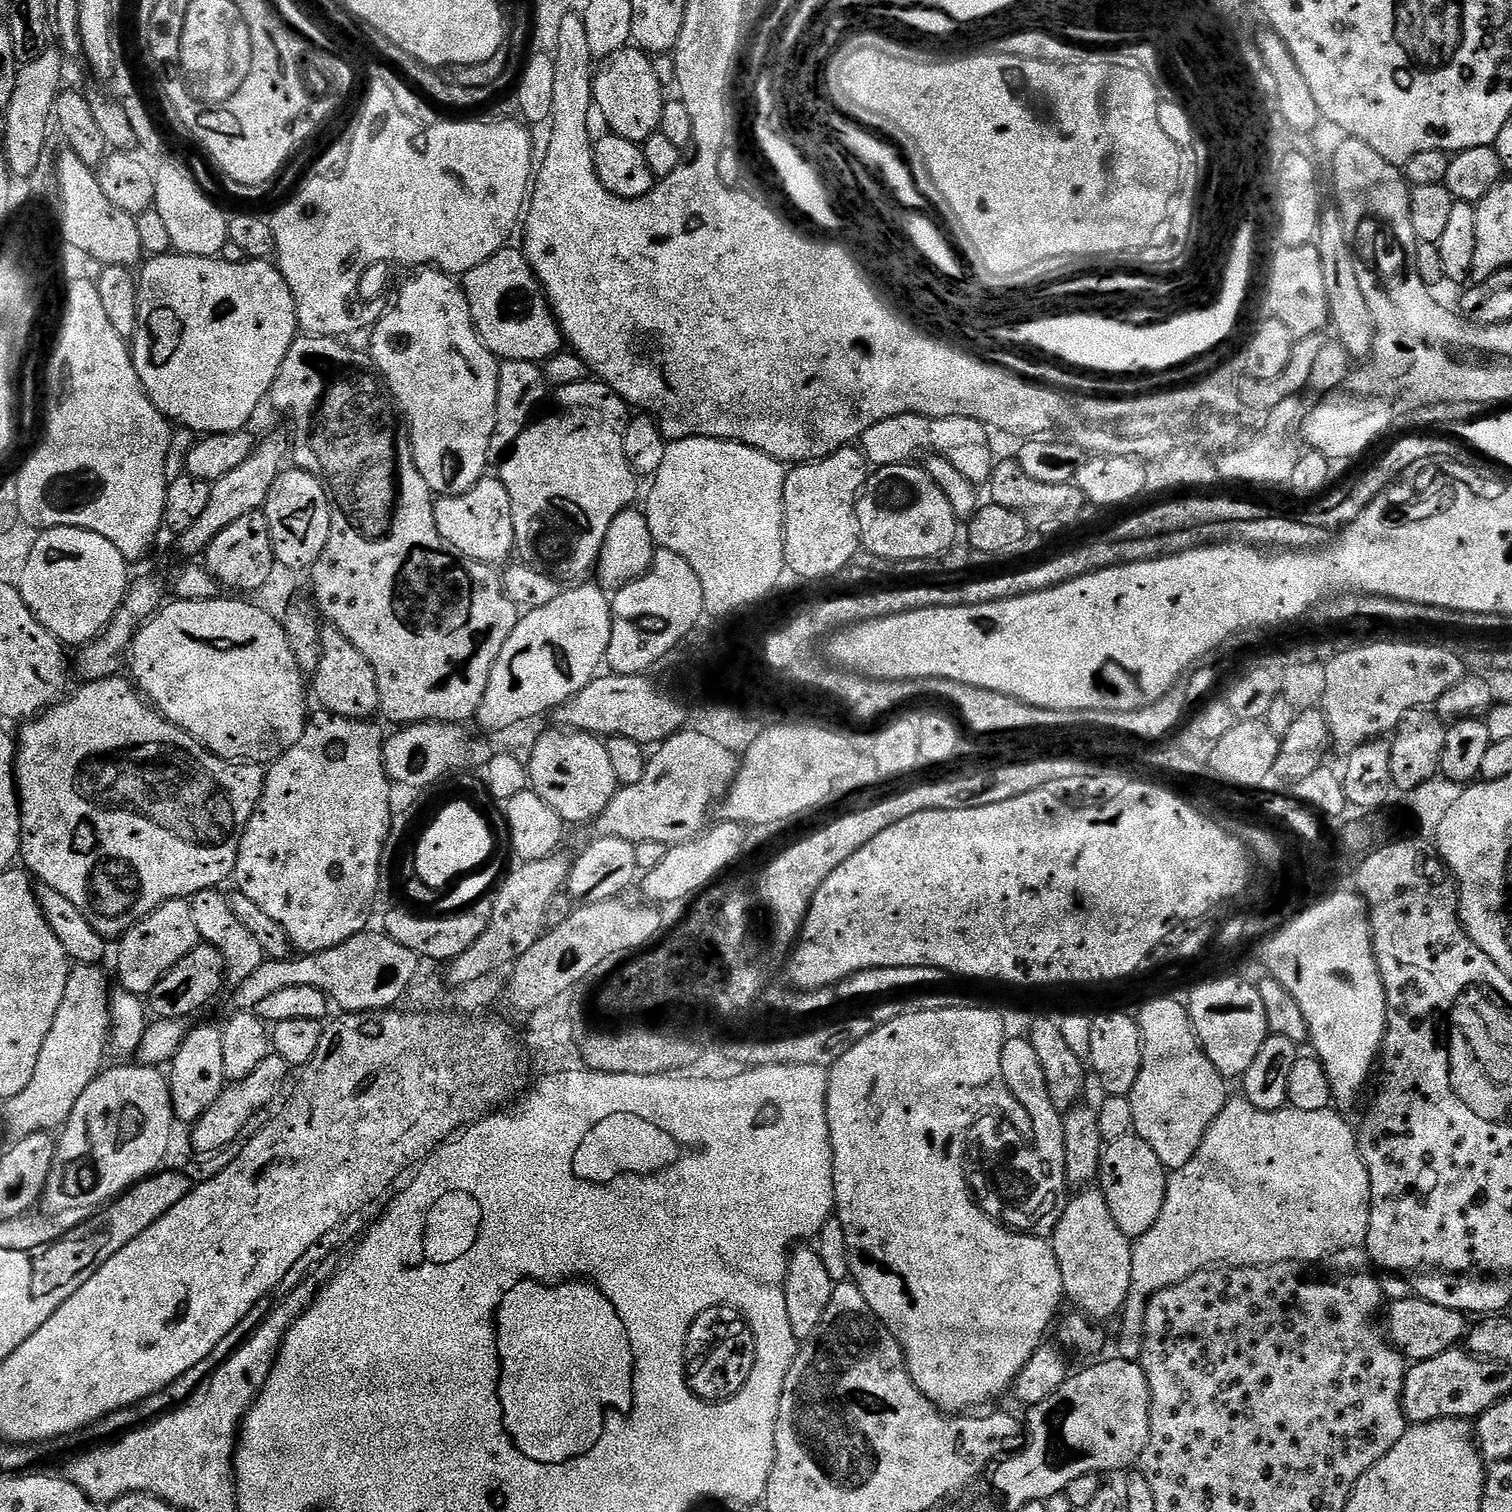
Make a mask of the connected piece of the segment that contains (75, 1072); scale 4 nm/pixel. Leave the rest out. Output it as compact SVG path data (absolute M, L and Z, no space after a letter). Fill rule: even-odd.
M76 964L69 971L66 994L62 994L62 1006L58 1006L58 1014L54 1014L54 1026L50 1026L50 1034L46 1034L46 1042L42 1042L42 1054L38 1054L38 1066L34 1066L34 1078L30 1078L30 1086L26 1086L26 1090L22 1090L22 1094L10 1098L3 1105L4 1128L8 1131L9 1141L25 1140L30 1134L34 1134L35 1130L28 1128L28 1124L36 1124L36 1132L51 1133L53 1130L59 1129L70 1118L70 1114L74 1110L74 1102L78 1102L78 1098L82 1098L82 1090L86 1090L86 1086L90 1086L90 1082L94 1082L94 1078L100 1075L105 1067L104 1051L106 1053L109 1051L110 1033L112 1031L112 1005L110 1003L110 991L108 992L108 980L102 971L104 970L101 967L94 964ZM32 1116L56 1116L56 1120L32 1120Z

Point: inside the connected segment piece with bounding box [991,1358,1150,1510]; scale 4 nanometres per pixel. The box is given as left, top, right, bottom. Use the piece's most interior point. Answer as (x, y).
(1099, 1421)

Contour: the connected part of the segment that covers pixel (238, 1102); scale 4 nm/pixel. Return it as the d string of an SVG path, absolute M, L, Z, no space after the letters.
M270 1054L262 1066L250 1074L250 1078L229 1083L218 1102L214 1102L214 1106L210 1106L210 1110L206 1110L206 1114L202 1114L202 1118L191 1129L193 1149L197 1153L220 1152L223 1148L230 1147L243 1134L244 1127L255 1118L256 1112L262 1111L275 1098L276 1091L283 1086L288 1072L290 1073L290 1065L282 1062L282 1058Z

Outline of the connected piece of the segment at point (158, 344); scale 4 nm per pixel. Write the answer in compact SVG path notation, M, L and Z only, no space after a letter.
M153 256L143 261L136 288L138 326L130 351L150 402L173 425L193 434L245 431L260 403L269 399L282 362L298 335L296 299L279 267L271 259L246 259L235 264L214 256Z

